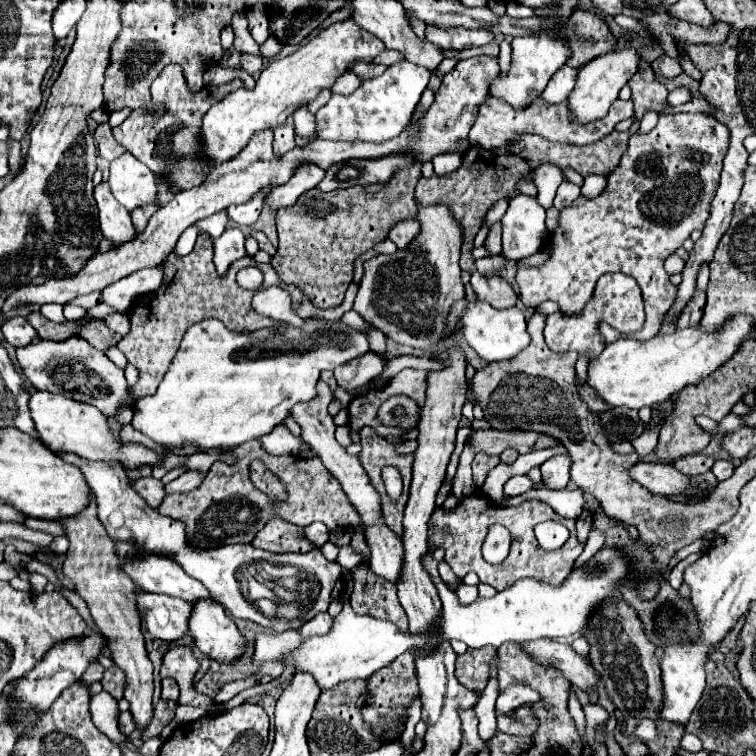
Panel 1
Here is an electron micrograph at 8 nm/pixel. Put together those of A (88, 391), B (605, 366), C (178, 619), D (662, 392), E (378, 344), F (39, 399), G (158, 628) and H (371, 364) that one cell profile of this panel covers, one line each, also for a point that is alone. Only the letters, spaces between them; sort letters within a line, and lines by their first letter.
A
B D
C G
E
F
H

